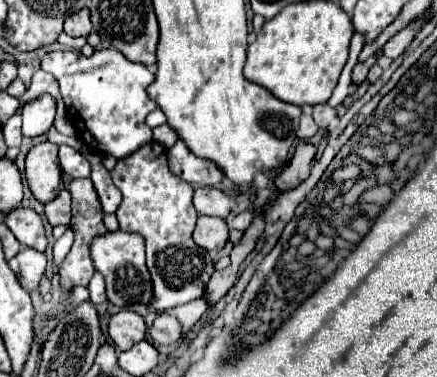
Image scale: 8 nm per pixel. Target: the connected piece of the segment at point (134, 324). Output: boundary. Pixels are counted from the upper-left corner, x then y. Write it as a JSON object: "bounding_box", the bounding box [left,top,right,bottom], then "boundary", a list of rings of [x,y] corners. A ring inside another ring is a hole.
{"bounding_box":[108,309,146,351],"boundary":[[[122,309],[122,311],[118,311],[116,315],[110,317],[108,333],[110,333],[112,341],[116,343],[116,347],[122,349],[122,351],[126,351],[134,343],[138,343],[138,341],[142,341],[146,337],[144,317],[138,315],[136,311]]]}

